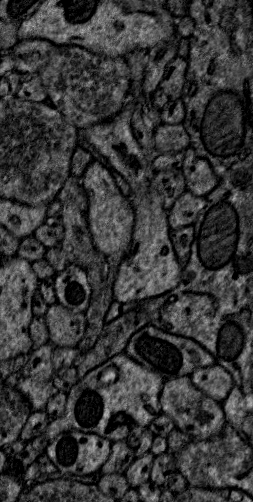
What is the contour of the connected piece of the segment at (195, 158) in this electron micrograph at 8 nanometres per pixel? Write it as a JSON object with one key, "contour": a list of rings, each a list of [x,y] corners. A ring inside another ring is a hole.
{"contour":[[[192,146],[184,151],[181,170],[187,190],[196,196],[206,196],[218,184],[218,179],[209,162],[199,157]]]}

